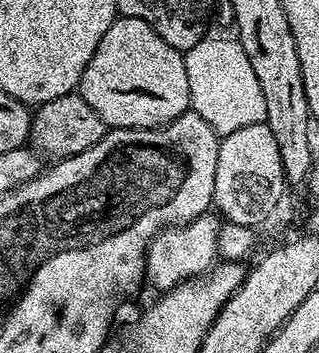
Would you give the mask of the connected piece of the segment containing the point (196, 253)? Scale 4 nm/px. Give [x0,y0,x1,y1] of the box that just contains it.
[146,213,220,292]

